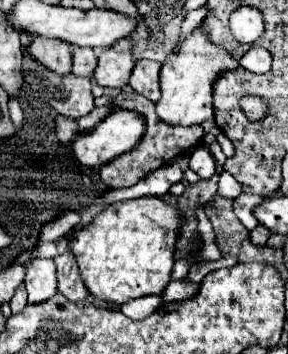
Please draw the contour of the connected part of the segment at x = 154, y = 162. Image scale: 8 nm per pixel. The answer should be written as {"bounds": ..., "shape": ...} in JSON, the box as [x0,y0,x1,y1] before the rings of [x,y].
{"bounds":[101,92,205,188],"shape":[[[131,92],[131,94],[117,94],[115,104],[119,108],[125,108],[125,110],[137,110],[143,116],[143,120],[145,120],[145,134],[143,134],[141,142],[131,152],[125,152],[125,154],[117,156],[115,160],[111,160],[109,164],[101,166],[101,180],[107,186],[111,186],[111,188],[125,188],[125,186],[137,184],[141,178],[145,178],[155,168],[163,166],[167,160],[173,160],[175,156],[191,150],[195,144],[201,142],[201,138],[205,134],[203,126],[187,126],[187,128],[181,128],[181,126],[163,124],[159,120],[157,112],[155,112],[155,104],[151,100],[147,100],[145,96],[139,96],[135,92]]]}

